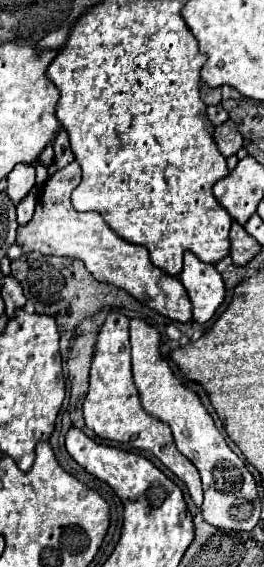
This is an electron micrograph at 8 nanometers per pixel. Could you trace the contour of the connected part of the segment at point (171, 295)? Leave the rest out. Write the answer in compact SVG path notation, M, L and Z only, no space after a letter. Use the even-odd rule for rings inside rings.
M69 163L67 167L59 169L47 183L45 187L41 189L39 197L37 197L37 209L35 209L35 215L33 219L25 225L25 227L19 227L17 231L17 241L25 247L25 249L31 249L31 251L39 251L43 255L59 255L59 257L77 257L85 263L87 271L91 271L91 275L97 279L97 281L107 281L111 285L117 285L121 289L125 289L129 295L133 295L139 303L151 307L153 311L161 313L163 317L169 317L173 321L179 321L179 323L189 323L193 321L193 315L191 315L191 303L189 303L189 297L185 295L185 287L181 285L181 281L177 277L171 277L167 273L163 273L161 269L157 269L149 255L147 255L147 249L141 247L141 245L133 245L133 243L127 243L125 239L119 239L117 235L113 235L113 231L107 227L107 223L101 219L99 213L79 213L75 211L75 207L71 205L71 193L73 189L79 185L81 181L81 167L79 163Z

